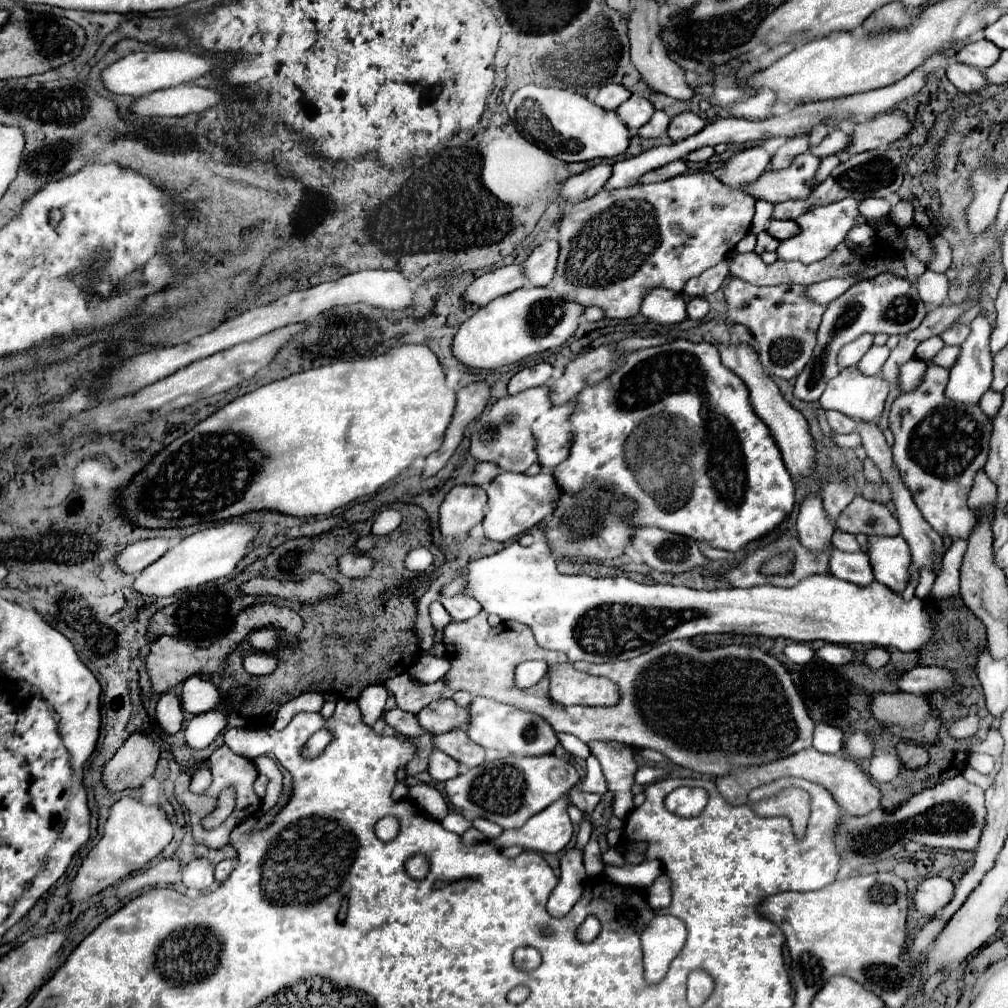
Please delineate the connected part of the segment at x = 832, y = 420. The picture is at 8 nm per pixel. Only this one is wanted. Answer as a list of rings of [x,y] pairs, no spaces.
[[[827,410],[825,416],[827,416],[827,422],[829,422],[831,430],[837,432],[837,434],[849,434],[849,432],[855,430],[855,422],[851,418],[847,418],[845,414],[839,414],[835,410]]]

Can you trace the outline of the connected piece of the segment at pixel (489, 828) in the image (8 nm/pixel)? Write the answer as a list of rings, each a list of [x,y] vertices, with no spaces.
[[[477,818],[477,820],[473,820],[473,826],[475,826],[477,830],[481,830],[481,832],[485,834],[485,838],[487,838],[487,840],[493,840],[493,838],[497,838],[497,836],[503,832],[503,830],[501,830],[499,826],[495,826],[493,822],[479,820],[479,818]]]

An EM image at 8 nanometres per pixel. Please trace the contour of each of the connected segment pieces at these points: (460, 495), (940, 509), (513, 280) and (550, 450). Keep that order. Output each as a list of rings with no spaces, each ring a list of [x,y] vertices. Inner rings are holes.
[[[459,484],[449,490],[441,504],[439,528],[443,536],[465,536],[485,516],[487,494],[481,486]]]
[[[931,364],[923,384],[911,394],[901,394],[889,412],[889,428],[895,436],[893,458],[911,490],[917,508],[941,538],[967,538],[977,516],[967,506],[967,494],[975,472],[987,462],[991,420],[979,406],[965,406],[945,398],[949,370]]]
[[[511,264],[511,266],[503,266],[497,270],[491,270],[483,276],[479,276],[465,292],[465,300],[477,306],[485,306],[491,300],[505,296],[517,288],[527,286],[527,278],[523,274],[523,266],[521,264]]]
[[[575,402],[553,406],[533,422],[541,466],[557,466],[567,458],[573,440],[571,430],[567,430],[567,418],[571,418],[573,410]]]

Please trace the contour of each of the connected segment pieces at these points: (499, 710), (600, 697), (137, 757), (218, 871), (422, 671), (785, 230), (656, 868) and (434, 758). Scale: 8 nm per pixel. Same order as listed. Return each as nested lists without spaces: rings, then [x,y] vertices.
[[[473,698],[469,712],[471,712],[471,724],[467,734],[473,742],[477,742],[483,748],[495,748],[495,750],[507,748],[507,752],[511,754],[521,752],[523,756],[543,756],[547,752],[551,754],[557,746],[553,728],[537,714],[517,710],[515,706],[501,704],[491,698]]]
[[[567,662],[551,670],[551,698],[567,706],[615,706],[621,694],[609,678],[579,672]]]
[[[135,732],[125,744],[117,750],[117,754],[105,764],[103,782],[111,792],[119,792],[125,788],[137,788],[143,784],[147,776],[155,772],[161,748],[149,736]]]
[[[231,860],[219,862],[219,864],[215,866],[215,880],[221,884],[221,882],[225,882],[225,880],[229,878],[231,872],[233,872],[233,862],[231,862]]]
[[[421,652],[415,666],[409,670],[424,684],[436,682],[449,672],[449,660],[445,656],[427,656]]]
[[[771,220],[771,226],[767,230],[773,238],[779,238],[779,240],[787,240],[791,238],[793,234],[799,232],[797,224],[793,220]]]
[[[645,860],[637,866],[605,866],[605,876],[617,886],[635,886],[635,888],[649,888],[651,882],[663,872],[659,860]]]
[[[435,749],[429,757],[428,772],[438,782],[447,782],[459,776],[459,764],[441,750]]]

